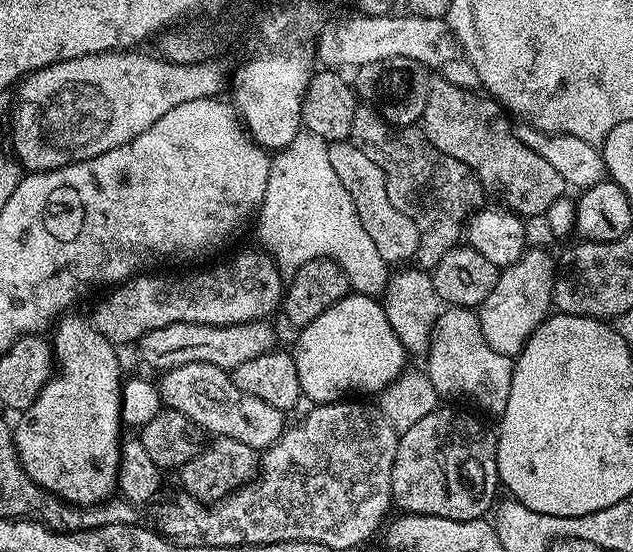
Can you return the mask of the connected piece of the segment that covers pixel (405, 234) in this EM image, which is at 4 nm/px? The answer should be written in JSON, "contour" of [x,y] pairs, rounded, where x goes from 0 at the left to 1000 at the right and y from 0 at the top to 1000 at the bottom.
{"contour":[[[551,254],[520,259],[518,290],[524,295],[531,319],[537,319],[537,333],[543,333],[550,355],[556,355],[556,370],[562,370],[562,391],[569,391],[569,406],[575,406],[575,420],[581,420],[588,442],[594,442],[594,457],[600,457],[600,464],[613,478],[646,476],[641,473],[648,466],[649,473],[662,458],[660,417],[657,406],[651,406],[651,399],[645,399],[645,391],[638,391],[632,377],[619,370],[619,361],[613,355],[613,333],[607,326],[607,312],[600,312],[592,293],[581,290],[581,283],[575,283],[575,275],[569,275],[569,268],[562,268]]]}

